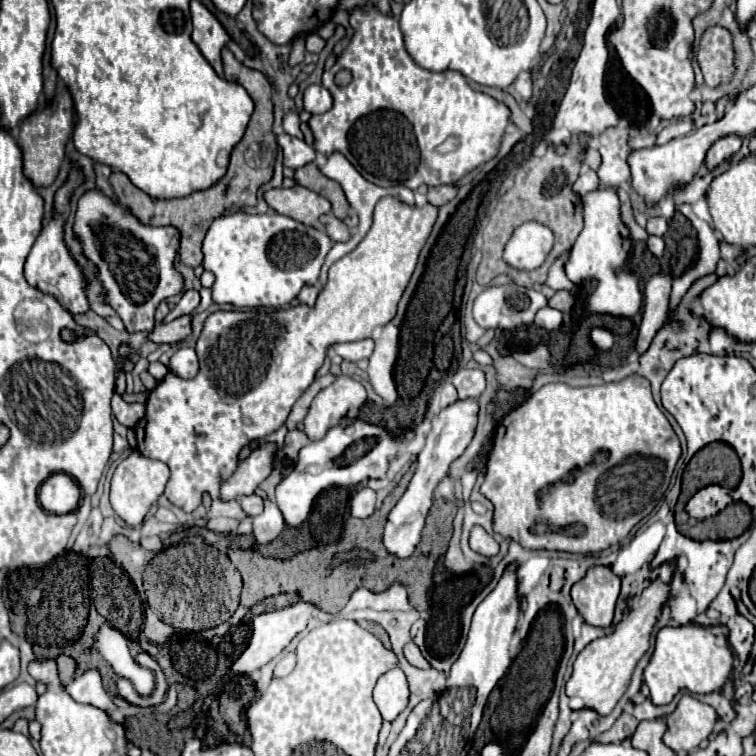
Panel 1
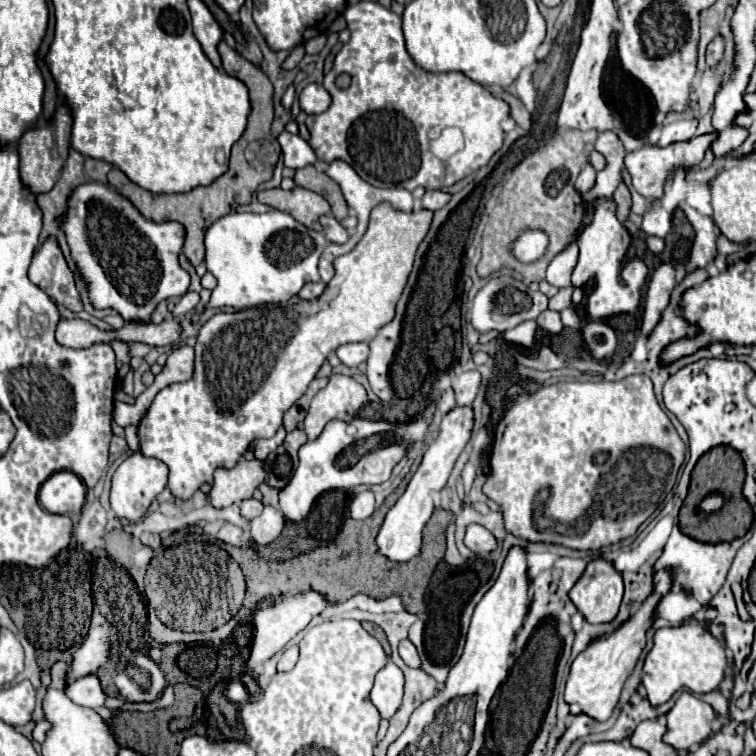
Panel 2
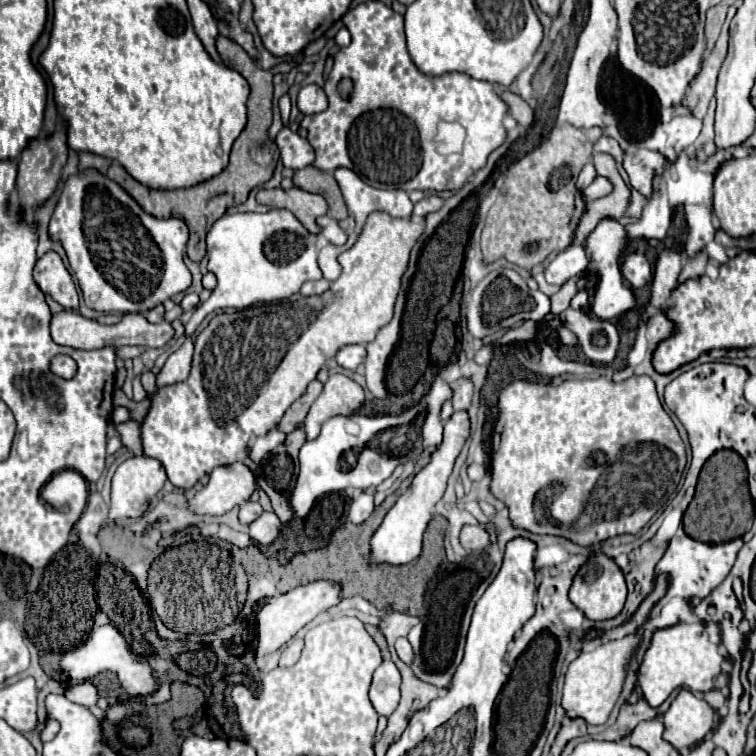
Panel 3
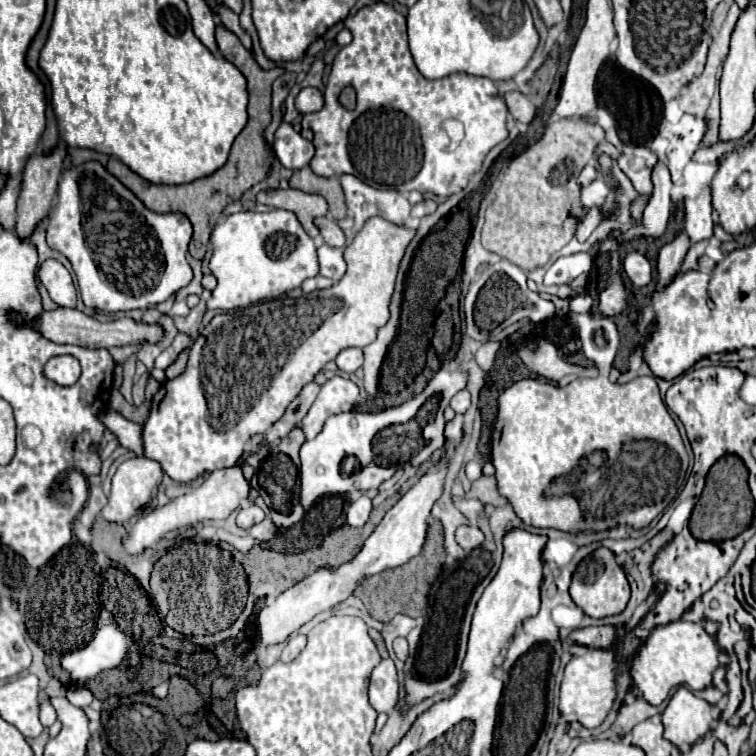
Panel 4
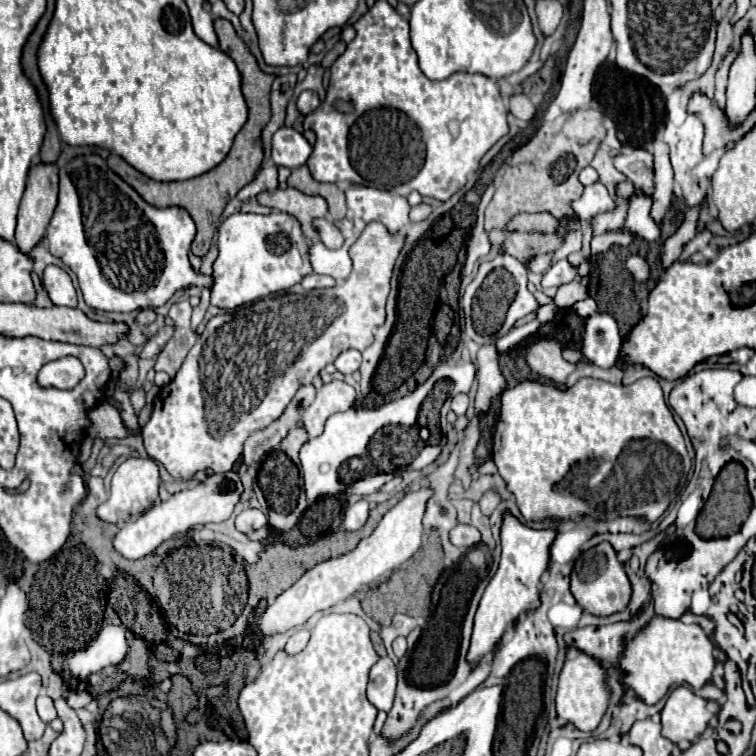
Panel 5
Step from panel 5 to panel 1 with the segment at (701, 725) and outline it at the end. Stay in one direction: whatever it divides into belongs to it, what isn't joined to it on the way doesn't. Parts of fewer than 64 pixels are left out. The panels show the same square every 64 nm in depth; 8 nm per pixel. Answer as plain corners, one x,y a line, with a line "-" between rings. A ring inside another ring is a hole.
684,694
672,714
668,714
668,730
664,744
674,752
696,750
710,734
716,722
716,710
690,694

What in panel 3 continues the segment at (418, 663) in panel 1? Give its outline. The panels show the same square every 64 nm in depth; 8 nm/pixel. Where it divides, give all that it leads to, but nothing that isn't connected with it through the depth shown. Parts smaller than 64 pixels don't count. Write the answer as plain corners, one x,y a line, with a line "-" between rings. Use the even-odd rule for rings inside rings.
398,638
396,640
396,654
398,654
398,658
402,660
402,662
406,662
406,664
410,664
412,662
412,646
410,646
410,642
406,640
406,638

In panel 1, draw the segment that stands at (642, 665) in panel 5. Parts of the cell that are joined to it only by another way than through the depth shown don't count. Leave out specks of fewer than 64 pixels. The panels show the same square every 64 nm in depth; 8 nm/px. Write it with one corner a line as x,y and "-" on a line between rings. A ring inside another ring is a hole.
688,624
678,628
660,628
656,646
644,668
644,684
650,688
654,704
668,704
680,690
692,694
718,692
732,672
734,656
728,643
729,629
725,626
700,626

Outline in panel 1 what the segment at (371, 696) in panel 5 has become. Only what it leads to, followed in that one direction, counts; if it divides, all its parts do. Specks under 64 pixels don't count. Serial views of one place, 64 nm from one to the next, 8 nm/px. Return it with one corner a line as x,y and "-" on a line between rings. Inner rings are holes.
400,668
382,674
374,688
374,702
384,720
392,722
408,704
408,682

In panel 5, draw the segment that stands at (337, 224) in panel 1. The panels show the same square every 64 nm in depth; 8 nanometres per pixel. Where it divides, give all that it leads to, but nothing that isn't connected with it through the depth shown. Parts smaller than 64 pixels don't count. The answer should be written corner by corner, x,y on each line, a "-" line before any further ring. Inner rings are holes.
316,218
314,220
314,228
320,236
320,240
324,242
324,246
328,248
340,248
344,244
344,238
342,238
342,232
326,218

